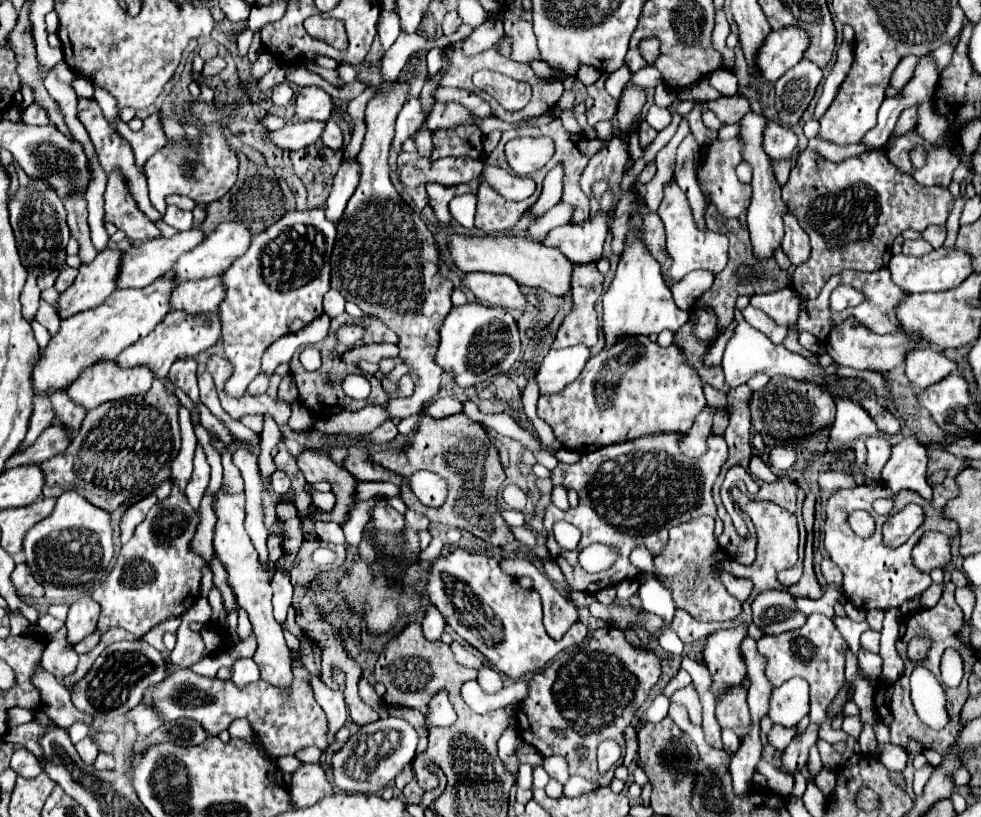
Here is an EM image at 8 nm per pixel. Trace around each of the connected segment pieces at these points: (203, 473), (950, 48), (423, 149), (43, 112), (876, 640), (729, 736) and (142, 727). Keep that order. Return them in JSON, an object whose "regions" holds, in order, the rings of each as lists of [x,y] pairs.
{"regions":[[[[196,444],[196,450],[194,450],[194,472],[192,472],[192,478],[190,478],[188,486],[186,486],[188,502],[192,502],[196,510],[198,510],[200,498],[202,498],[208,482],[210,482],[210,464],[206,460],[204,448],[200,444]]],[[[958,35],[952,42],[943,44],[940,48],[931,53],[931,58],[935,61],[939,73],[950,64],[952,54],[956,48],[956,44],[959,42],[959,38],[960,36]]],[[[422,124],[422,128],[416,132],[414,142],[418,146],[418,154],[424,156],[424,158],[428,158],[430,150],[432,150],[432,132],[426,128],[426,124]]],[[[32,102],[26,110],[24,110],[24,116],[22,120],[26,124],[36,124],[36,126],[42,126],[42,124],[50,124],[50,118],[48,118],[48,110],[36,102]]],[[[867,630],[860,637],[860,646],[874,653],[878,653],[880,649],[880,633]]],[[[732,730],[722,732],[722,742],[724,742],[724,748],[728,748],[732,754],[736,754],[740,748],[740,738]]],[[[144,704],[132,708],[128,714],[124,714],[124,718],[126,718],[126,722],[132,722],[136,726],[136,732],[140,736],[148,736],[152,730],[156,730],[162,724],[160,716],[156,712],[152,712],[150,708],[144,708]]]]}

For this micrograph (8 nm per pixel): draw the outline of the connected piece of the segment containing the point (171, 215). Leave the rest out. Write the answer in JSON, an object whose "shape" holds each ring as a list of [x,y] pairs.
{"shape":[[[168,206],[168,210],[166,210],[166,214],[164,214],[162,220],[164,220],[168,226],[176,228],[178,232],[192,228],[192,222],[194,222],[194,220],[192,220],[192,212],[184,212],[184,210],[176,208],[176,206]]]}

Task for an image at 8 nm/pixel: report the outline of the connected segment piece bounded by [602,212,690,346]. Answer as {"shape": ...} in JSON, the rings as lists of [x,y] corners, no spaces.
{"shape":[[[630,212],[628,214],[628,236],[624,240],[624,250],[620,254],[620,262],[616,268],[616,276],[604,294],[604,316],[602,316],[602,328],[606,334],[606,346],[614,344],[620,336],[626,334],[660,334],[664,328],[678,330],[684,326],[690,318],[688,312],[680,310],[674,300],[672,292],[666,288],[662,274],[660,274],[660,262],[652,256],[648,246],[644,244],[644,232],[642,232],[644,216],[642,212]]]}

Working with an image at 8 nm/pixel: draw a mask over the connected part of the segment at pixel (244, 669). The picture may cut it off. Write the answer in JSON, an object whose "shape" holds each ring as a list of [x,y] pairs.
{"shape":[[[238,658],[232,666],[232,680],[236,684],[248,684],[248,682],[256,682],[258,676],[258,666],[252,658]]]}

